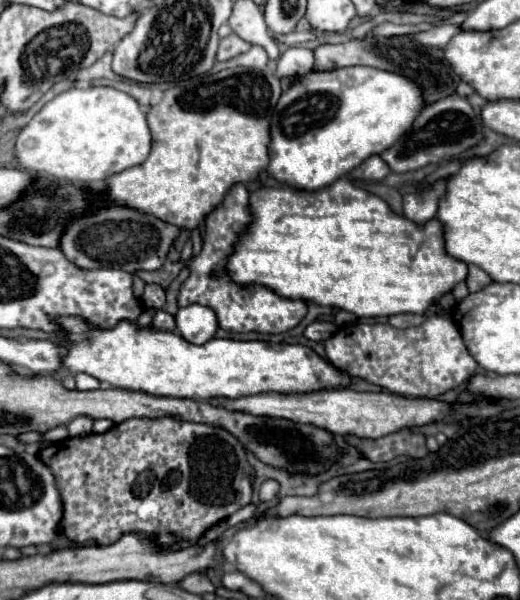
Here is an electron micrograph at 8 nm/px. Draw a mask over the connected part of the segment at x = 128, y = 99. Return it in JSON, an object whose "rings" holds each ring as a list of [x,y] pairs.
{"rings":[[[70,88],[50,100],[20,132],[16,140],[16,154],[24,170],[44,174],[54,180],[66,180],[74,184],[104,182],[110,176],[142,164],[152,148],[152,134],[146,122],[146,114],[140,104],[126,92],[116,88]]]}

